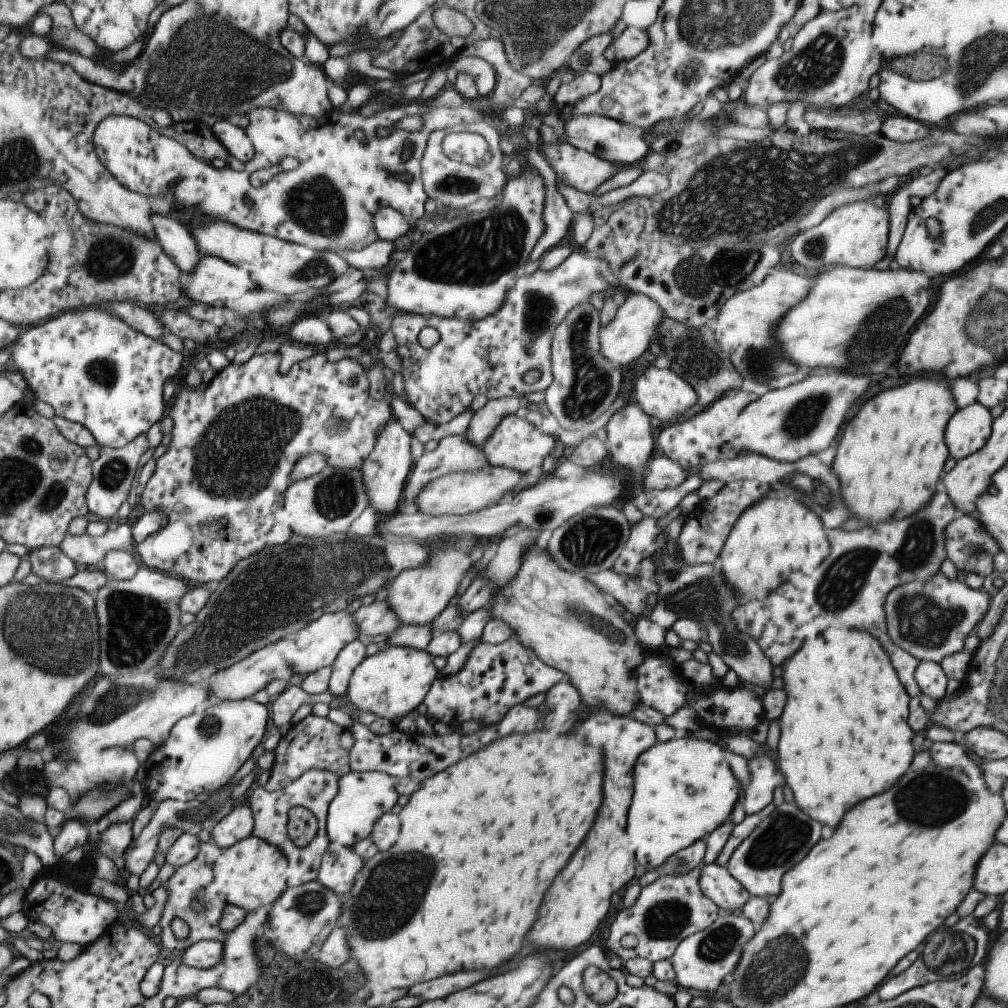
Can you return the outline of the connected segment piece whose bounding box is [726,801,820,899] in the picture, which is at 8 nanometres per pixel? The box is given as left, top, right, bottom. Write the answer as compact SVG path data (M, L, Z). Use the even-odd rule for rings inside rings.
M784 801L782 805L775 807L770 816L763 818L752 830L752 834L742 841L731 854L726 866L728 872L751 895L773 899L780 894L782 877L790 870L790 866L798 864L818 840L820 824L804 814L795 802Z

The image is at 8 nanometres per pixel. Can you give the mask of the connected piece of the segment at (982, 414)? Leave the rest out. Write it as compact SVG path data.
M978 401L957 410L945 432L950 456L959 461L980 450L990 438L992 421L989 408Z

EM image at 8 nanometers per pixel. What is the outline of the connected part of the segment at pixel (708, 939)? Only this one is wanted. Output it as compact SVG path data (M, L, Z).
M728 913L718 918L706 930L686 937L676 949L671 958L678 984L684 989L704 990L716 992L721 990L726 977L729 977L744 952L744 944L750 942L756 927L741 913Z

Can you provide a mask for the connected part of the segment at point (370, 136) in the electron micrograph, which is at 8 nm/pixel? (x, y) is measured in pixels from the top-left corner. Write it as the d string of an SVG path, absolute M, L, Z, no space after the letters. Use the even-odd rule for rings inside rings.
M410 102L404 106L397 107L384 107L384 110L379 110L377 112L369 113L367 116L363 116L358 111L352 111L348 114L334 114L332 117L325 118L322 121L319 121L315 118L309 116L292 116L292 114L288 114L285 110L274 110L271 108L262 108L260 107L258 110L252 110L248 115L248 120L250 120L250 126L245 128L246 136L248 136L248 140L252 142L252 146L254 146L254 156L252 160L249 160L246 163L246 169L242 171L234 171L229 166L225 166L223 168L215 168L211 163L207 163L206 161L196 160L192 154L190 154L190 150L188 148L178 142L177 140L168 138L156 130L152 130L145 122L142 120L128 116L128 115L114 115L108 116L106 118L106 122L102 122L100 126L98 126L98 130L94 132L94 144L98 144L98 158L102 158L100 162L114 174L114 178L118 178L118 182L122 182L122 186L126 186L128 190L134 190L134 192L140 192L140 194L144 194L144 196L160 196L160 194L166 194L168 192L168 188L174 184L174 182L178 182L178 186L176 186L176 192L174 192L174 202L178 202L180 204L180 210L184 208L184 220L183 223L185 225L190 224L190 210L194 210L196 206L200 206L200 208L204 208L204 210L208 210L210 214L214 214L218 220L224 220L224 222L228 222L228 224L234 224L236 228L240 228L240 230L248 230L248 232L258 232L262 234L272 235L282 240L286 240L288 242L294 242L296 244L304 245L310 248L310 250L332 250L332 252L340 252L344 253L346 251L356 251L362 250L362 248L366 248L369 244L376 242L377 240L377 232L375 231L373 224L373 216L378 209L382 207L390 207L398 212L401 212L407 222L410 225L416 224L417 221L420 221L424 218L427 218L426 212L424 211L424 203L428 199L426 196L426 192L424 192L423 180L421 177L421 160L423 154L427 147L427 142L430 134L434 132L434 130L443 130L445 132L454 131L459 129L462 125L469 125L472 123L476 123L482 120L486 120L487 118L478 112L477 110L473 110L469 107L467 103L463 103L457 107L450 106L430 106L428 103L413 103ZM418 115L424 118L424 125L418 131L408 131L404 130L404 128L396 128L396 122L400 122L402 118L406 118L407 116ZM296 155L299 162L299 166L294 168L293 170L289 170L288 172L281 172L280 174L276 174L270 182L266 182L264 186L260 188L254 188L250 184L249 176L253 172L257 170L268 168L278 164L284 157Z

